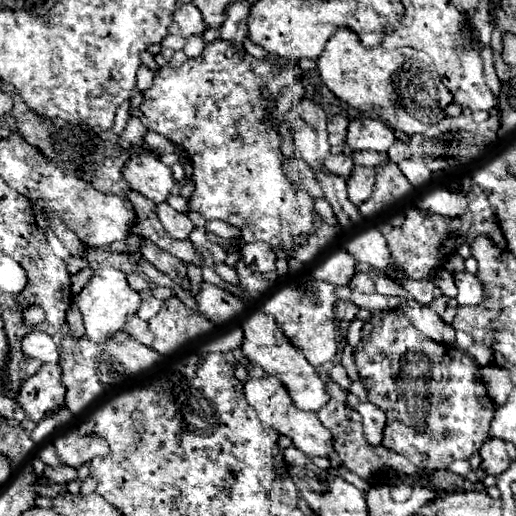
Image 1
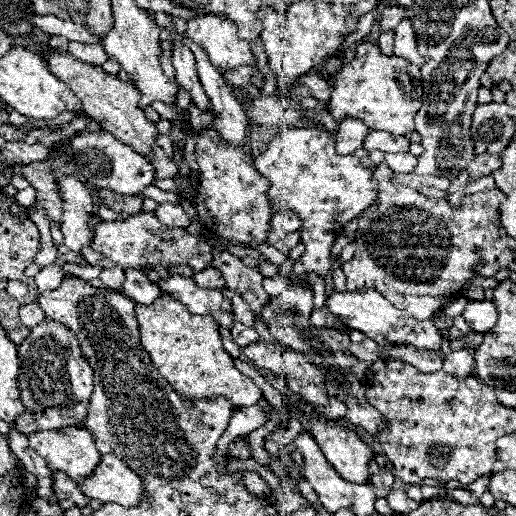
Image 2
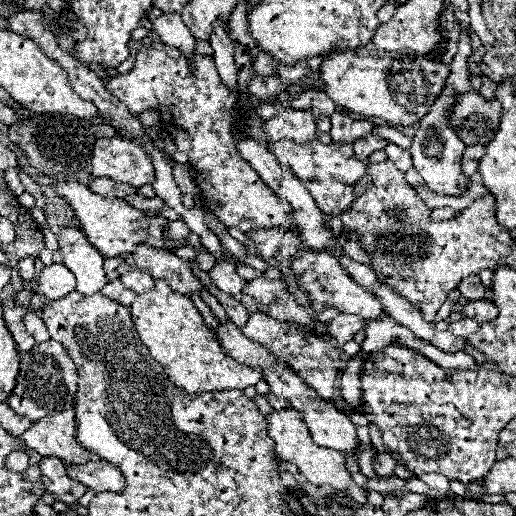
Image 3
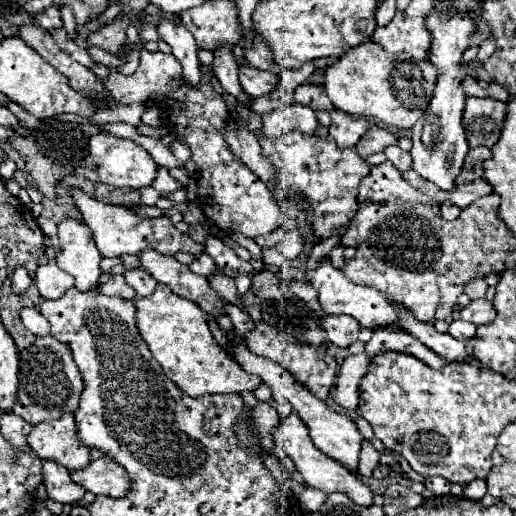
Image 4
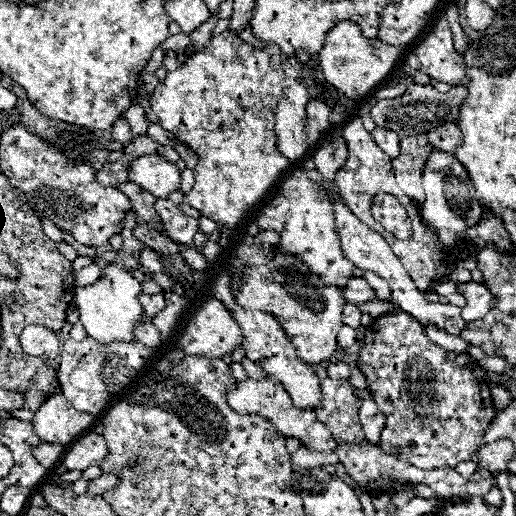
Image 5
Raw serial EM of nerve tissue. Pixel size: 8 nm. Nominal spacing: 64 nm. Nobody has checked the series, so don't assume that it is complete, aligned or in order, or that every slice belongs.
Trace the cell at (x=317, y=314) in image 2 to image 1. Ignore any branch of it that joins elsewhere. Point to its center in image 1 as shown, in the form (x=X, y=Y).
(x=345, y=310)

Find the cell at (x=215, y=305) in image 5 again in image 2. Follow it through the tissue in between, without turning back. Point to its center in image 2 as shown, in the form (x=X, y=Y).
(x=187, y=348)

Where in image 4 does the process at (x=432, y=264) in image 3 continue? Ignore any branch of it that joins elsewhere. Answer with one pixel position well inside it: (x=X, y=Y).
(x=402, y=244)

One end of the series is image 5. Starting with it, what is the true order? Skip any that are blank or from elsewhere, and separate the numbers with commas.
5, 1, 3, 4, 2

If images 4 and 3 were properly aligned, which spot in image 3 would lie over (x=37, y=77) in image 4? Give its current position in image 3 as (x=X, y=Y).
(x=37, y=77)

